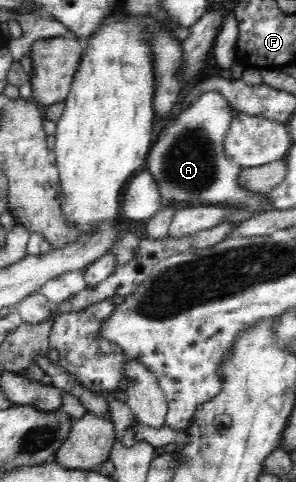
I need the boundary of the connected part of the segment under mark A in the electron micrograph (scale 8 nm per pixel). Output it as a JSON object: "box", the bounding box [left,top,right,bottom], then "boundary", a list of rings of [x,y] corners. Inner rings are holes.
{"box":[145,92,264,212],"boundary":[[[206,92],[184,110],[176,122],[160,134],[158,142],[149,150],[145,160],[146,170],[154,177],[161,198],[188,203],[190,207],[207,204],[217,206],[248,206],[250,210],[262,212],[264,196],[256,191],[242,189],[238,179],[240,166],[224,155],[224,140],[232,122],[230,104],[219,92]]]}

